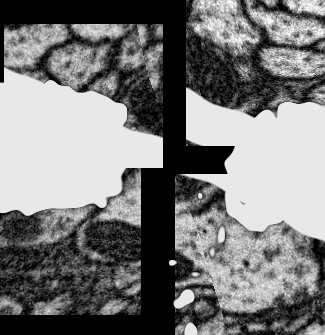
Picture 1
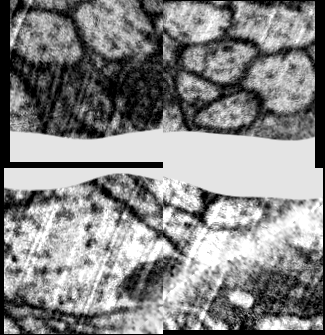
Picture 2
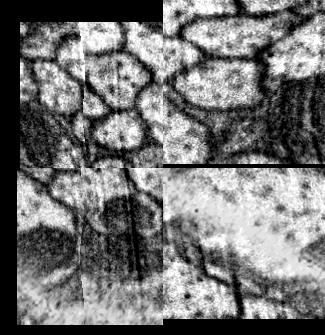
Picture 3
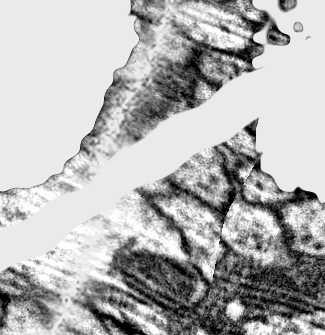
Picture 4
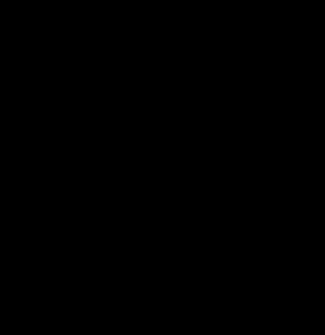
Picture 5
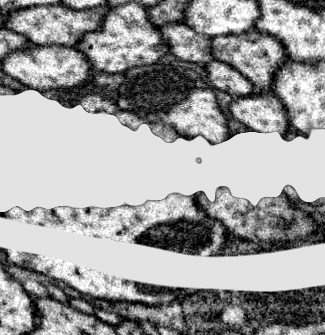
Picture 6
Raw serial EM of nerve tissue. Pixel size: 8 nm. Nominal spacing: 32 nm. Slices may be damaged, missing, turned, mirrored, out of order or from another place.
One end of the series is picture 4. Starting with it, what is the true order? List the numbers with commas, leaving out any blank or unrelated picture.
4, 2, 6, 1, 3

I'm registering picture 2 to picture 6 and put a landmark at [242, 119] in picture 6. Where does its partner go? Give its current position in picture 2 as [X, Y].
[211, 123]

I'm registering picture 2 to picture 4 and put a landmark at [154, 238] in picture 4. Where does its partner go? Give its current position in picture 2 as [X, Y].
[146, 250]

